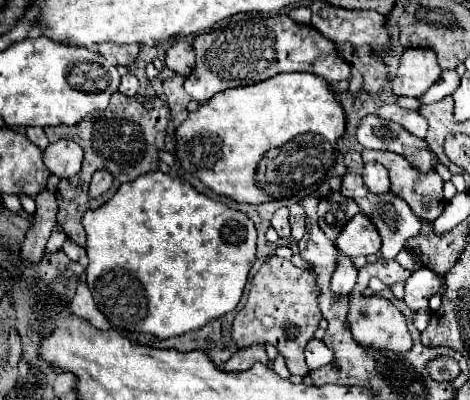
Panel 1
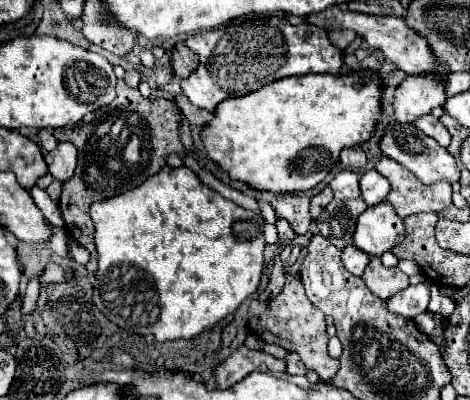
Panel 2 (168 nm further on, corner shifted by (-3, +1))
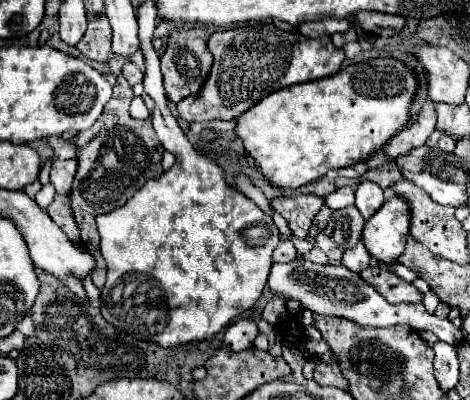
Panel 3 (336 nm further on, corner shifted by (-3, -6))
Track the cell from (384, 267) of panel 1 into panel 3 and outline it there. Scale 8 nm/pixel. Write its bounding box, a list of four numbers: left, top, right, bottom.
[361,266,423,304]

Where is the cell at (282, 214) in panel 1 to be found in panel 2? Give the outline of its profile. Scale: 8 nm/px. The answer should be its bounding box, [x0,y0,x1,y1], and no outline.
[277,219,295,243]

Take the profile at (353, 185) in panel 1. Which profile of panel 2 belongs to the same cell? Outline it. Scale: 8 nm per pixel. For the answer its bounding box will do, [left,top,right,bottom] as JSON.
[329,171,361,201]

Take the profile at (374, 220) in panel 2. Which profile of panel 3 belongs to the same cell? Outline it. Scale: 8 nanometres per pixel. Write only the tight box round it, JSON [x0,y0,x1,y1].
[363,196,411,262]

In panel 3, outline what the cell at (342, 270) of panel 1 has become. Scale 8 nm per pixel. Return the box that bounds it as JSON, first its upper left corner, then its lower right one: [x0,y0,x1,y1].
[341,242,371,272]

